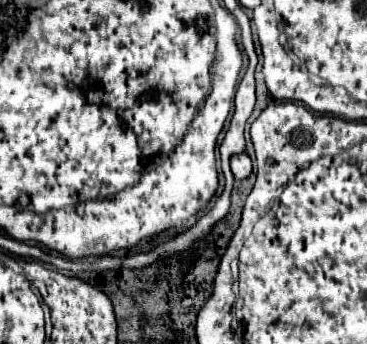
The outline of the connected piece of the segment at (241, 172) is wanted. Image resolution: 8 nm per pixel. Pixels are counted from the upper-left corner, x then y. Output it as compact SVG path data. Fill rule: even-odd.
M241 154L241 156L233 156L231 160L231 172L237 180L243 180L243 178L249 178L251 174L251 160L247 154Z

